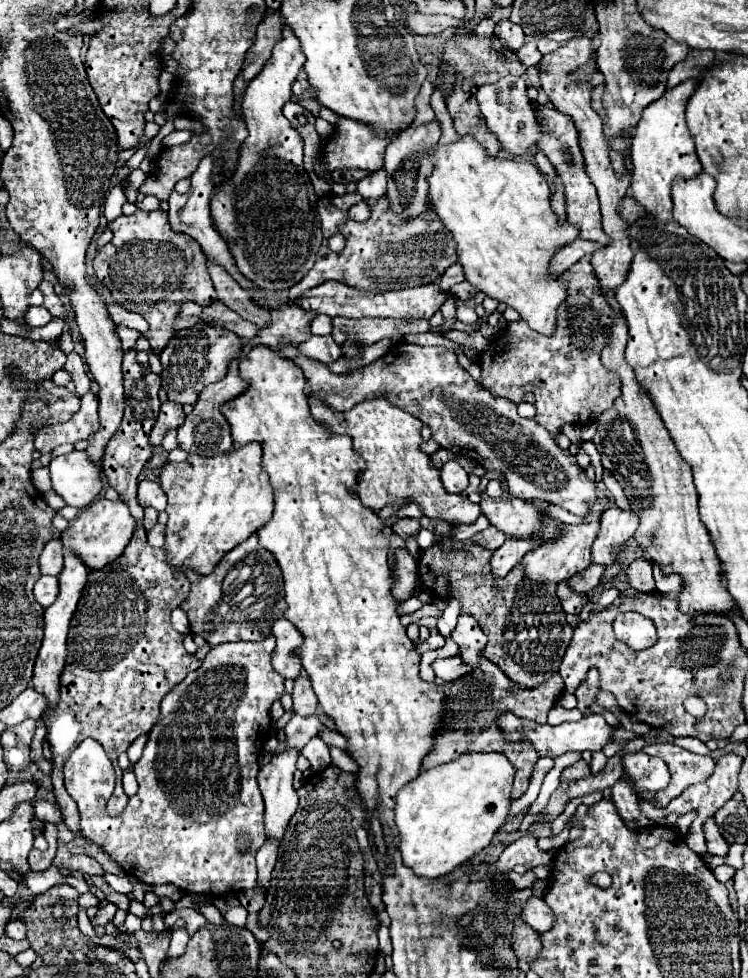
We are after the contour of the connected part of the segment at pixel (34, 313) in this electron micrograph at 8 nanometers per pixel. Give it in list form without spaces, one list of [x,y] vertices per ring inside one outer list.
[[[31,306],[26,311],[26,321],[30,327],[44,327],[52,319],[50,311],[44,306]]]

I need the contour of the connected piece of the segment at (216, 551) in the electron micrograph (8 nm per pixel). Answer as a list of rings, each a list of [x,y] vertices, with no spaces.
[[[248,443],[240,451],[230,451],[216,457],[188,455],[182,463],[166,463],[160,475],[160,485],[168,497],[168,525],[166,525],[166,561],[180,571],[196,571],[210,575],[220,559],[236,545],[244,543],[262,527],[274,511],[274,494],[267,473],[262,469],[262,447]]]

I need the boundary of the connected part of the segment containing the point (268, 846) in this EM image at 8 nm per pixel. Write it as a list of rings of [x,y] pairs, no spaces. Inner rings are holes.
[[[266,841],[262,849],[256,853],[256,863],[258,863],[258,887],[262,891],[268,891],[270,887],[270,875],[276,863],[276,853],[278,853],[278,843]]]

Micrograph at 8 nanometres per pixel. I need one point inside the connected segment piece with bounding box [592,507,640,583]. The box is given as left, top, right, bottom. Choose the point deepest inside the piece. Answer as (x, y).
(616, 527)

